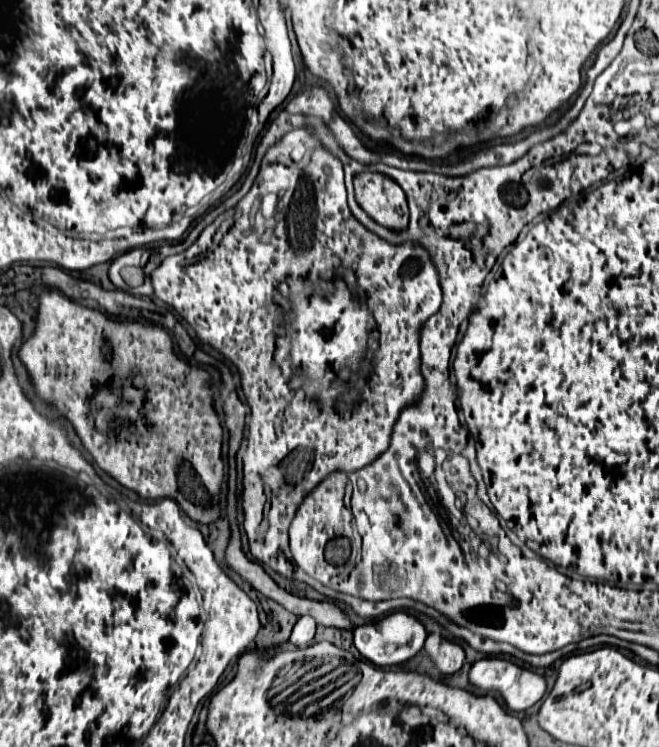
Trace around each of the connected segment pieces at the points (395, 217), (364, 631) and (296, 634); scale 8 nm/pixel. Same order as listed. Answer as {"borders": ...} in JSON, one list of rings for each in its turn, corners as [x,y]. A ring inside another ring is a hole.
{"borders":[[[[360,172],[354,176],[356,200],[362,210],[386,228],[408,226],[408,206],[402,188],[380,172]]],[[[392,612],[382,620],[376,620],[376,622],[370,622],[370,624],[354,628],[354,646],[356,646],[356,650],[364,658],[374,662],[376,666],[394,666],[394,664],[402,664],[402,662],[414,658],[422,650],[424,640],[426,640],[424,626],[414,616],[408,616],[406,612]],[[388,642],[396,644],[396,652],[394,654],[384,654],[382,646],[388,644]]],[[[302,616],[302,618],[296,622],[294,630],[292,630],[290,642],[292,642],[294,646],[298,646],[298,648],[306,648],[306,646],[312,642],[314,632],[316,632],[314,618],[310,618],[310,616]]]]}

